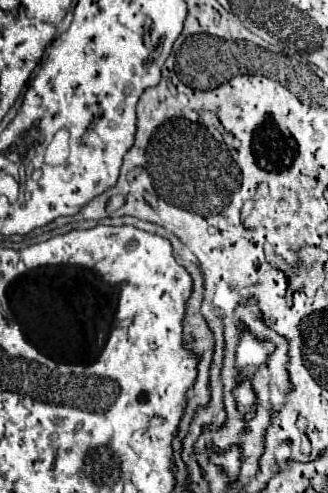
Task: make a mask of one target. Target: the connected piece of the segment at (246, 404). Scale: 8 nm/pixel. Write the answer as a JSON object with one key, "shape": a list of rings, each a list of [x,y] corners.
{"shape":[[[245,381],[241,383],[237,389],[235,389],[235,397],[237,397],[237,403],[241,405],[241,409],[245,411],[245,417],[253,417],[253,393],[251,393],[251,385]]]}

